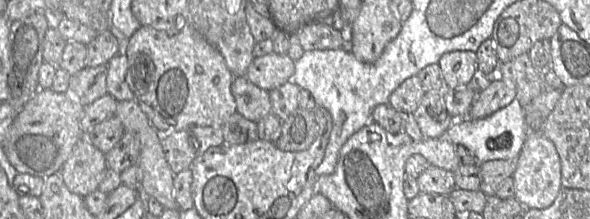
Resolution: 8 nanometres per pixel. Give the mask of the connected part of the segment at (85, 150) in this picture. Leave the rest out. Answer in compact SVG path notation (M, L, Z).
M83 137L59 173L68 189L84 198L98 190L107 169L106 154Z

